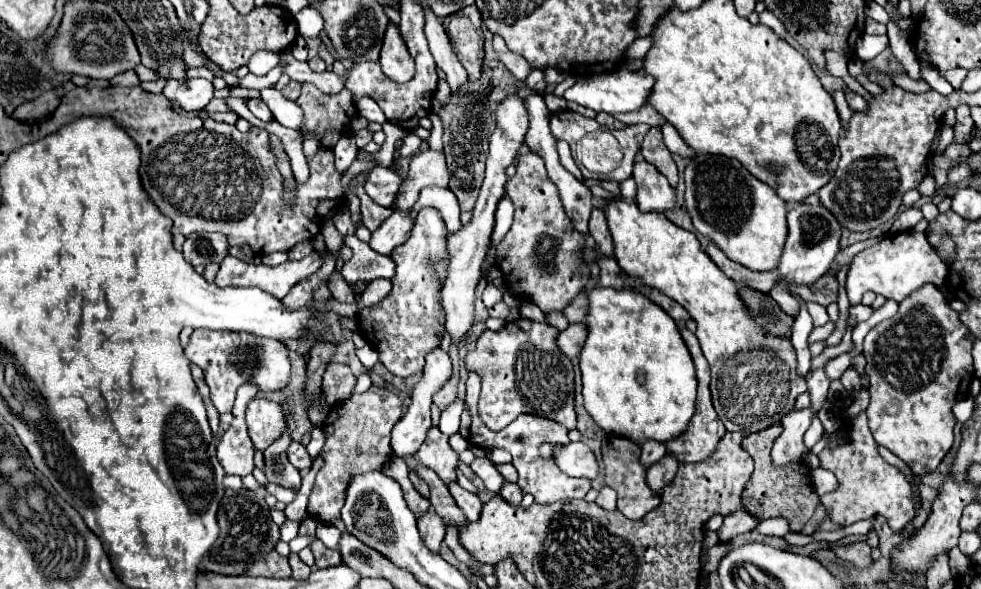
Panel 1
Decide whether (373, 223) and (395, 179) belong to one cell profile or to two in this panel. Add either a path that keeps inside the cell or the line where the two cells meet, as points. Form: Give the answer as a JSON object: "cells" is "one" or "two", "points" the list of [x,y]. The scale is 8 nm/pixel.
{"cells":"two","points":[[366,173],[365,192],[370,196],[370,199],[374,200],[374,203],[380,204],[382,207],[391,208]]}

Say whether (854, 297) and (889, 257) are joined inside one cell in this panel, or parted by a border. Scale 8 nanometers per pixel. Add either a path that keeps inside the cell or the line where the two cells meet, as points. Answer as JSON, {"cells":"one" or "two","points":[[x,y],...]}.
{"cells":"one","points":[[860,278]]}

